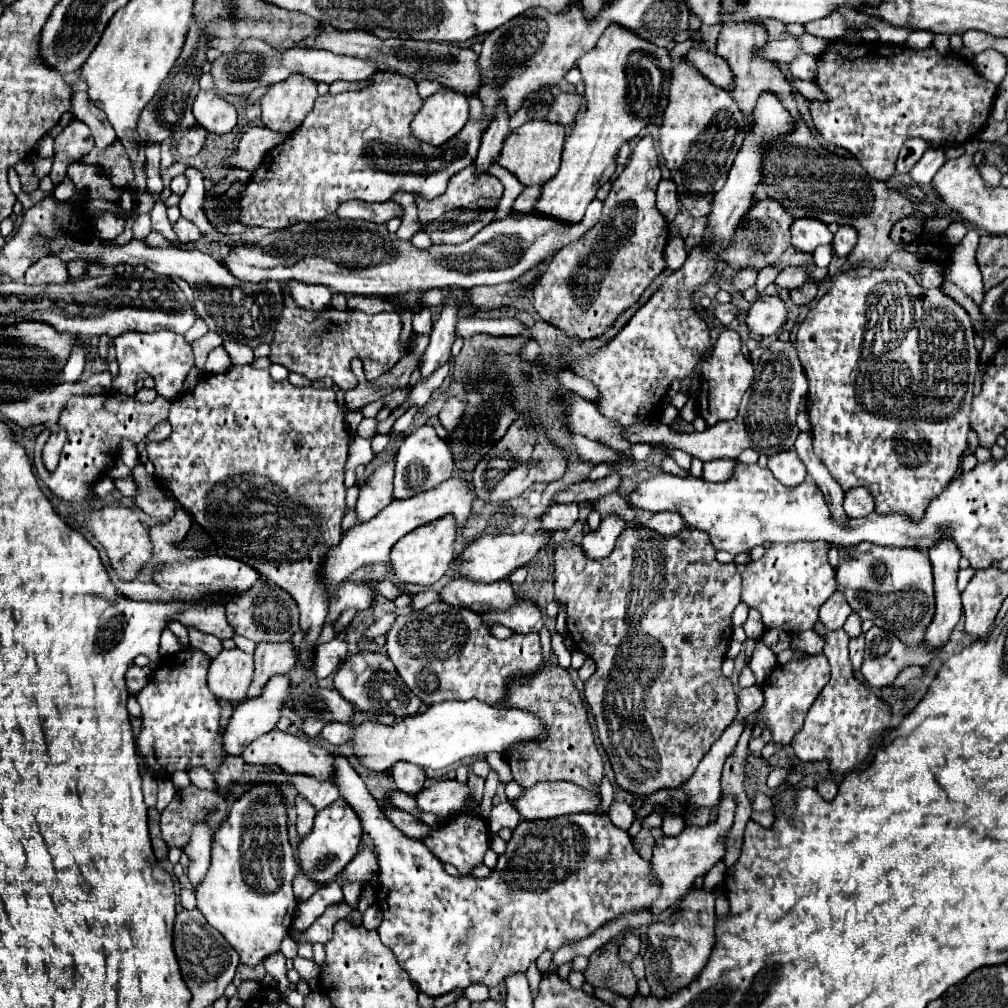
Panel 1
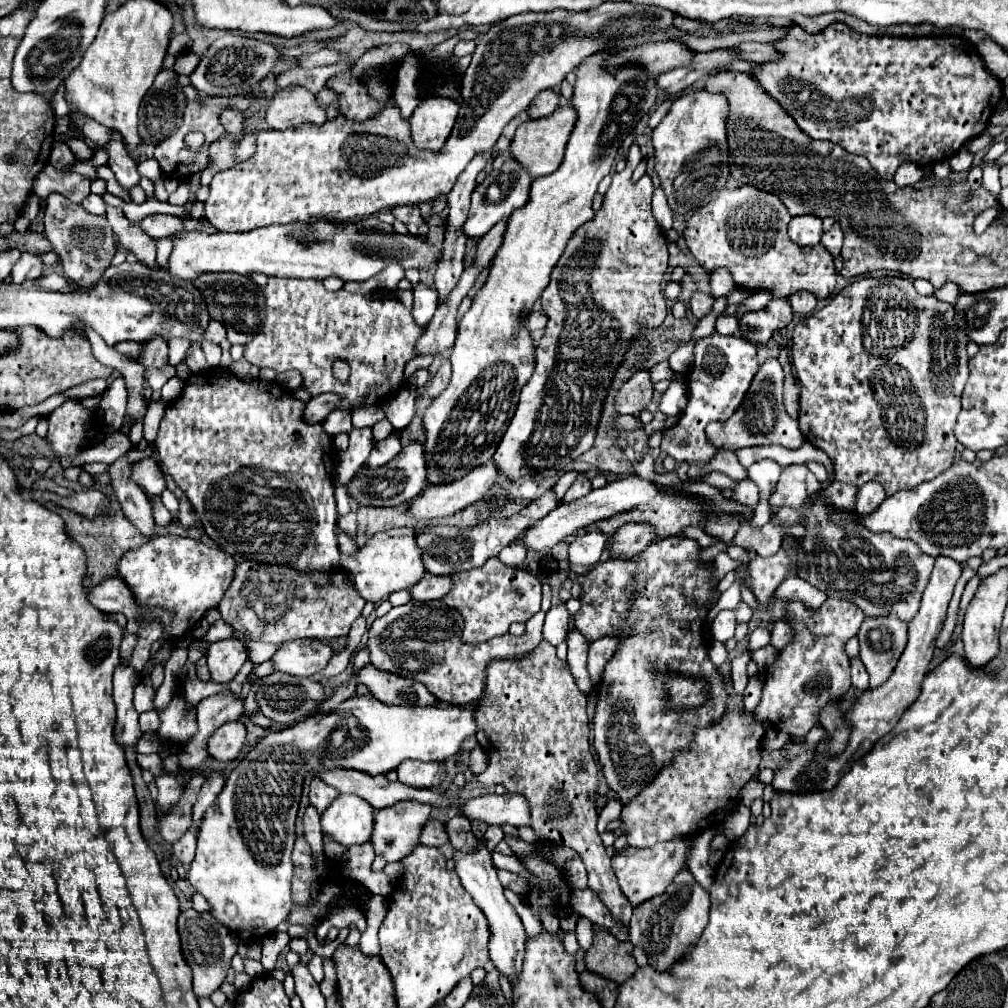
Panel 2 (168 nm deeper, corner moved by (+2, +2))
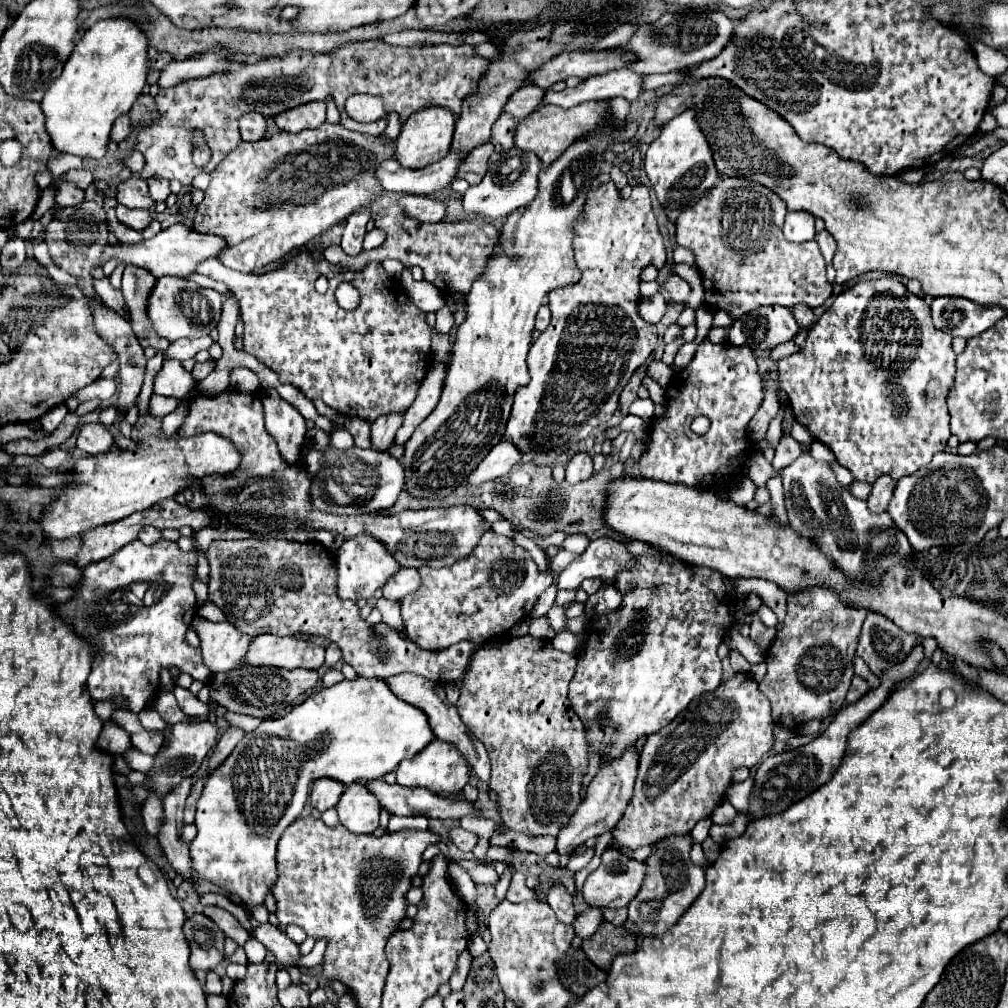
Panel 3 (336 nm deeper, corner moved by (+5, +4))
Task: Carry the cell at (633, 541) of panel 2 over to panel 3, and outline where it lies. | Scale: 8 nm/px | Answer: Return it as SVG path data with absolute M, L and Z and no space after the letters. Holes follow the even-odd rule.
M597 538L559 574L557 586L559 590L579 588L585 578L601 578L605 584L613 584L615 574L631 566L631 558L633 556L625 550L623 542Z

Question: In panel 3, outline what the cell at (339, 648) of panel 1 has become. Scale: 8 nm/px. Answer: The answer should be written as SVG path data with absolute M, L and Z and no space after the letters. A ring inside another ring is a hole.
M261 634L251 640L245 654L251 666L277 666L277 668L313 668L323 664L325 650L313 642L297 638L281 638L275 634Z

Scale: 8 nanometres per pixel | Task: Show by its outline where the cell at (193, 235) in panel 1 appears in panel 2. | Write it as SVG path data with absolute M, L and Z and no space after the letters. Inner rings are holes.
M152 214L142 220L142 228L146 228L152 238L178 236L180 232L184 232L184 218L172 214Z

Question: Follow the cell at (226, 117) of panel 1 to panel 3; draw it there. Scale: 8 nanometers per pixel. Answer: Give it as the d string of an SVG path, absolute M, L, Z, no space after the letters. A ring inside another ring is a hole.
M251 112L251 114L245 114L239 120L239 128L241 128L241 138L243 140L255 142L255 140L261 140L265 136L265 132L267 132L267 120L265 120L265 116Z

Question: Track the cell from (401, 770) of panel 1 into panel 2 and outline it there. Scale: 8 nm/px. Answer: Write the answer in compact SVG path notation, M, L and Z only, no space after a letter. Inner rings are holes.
M414 760L402 762L396 768L396 772L398 772L398 780L412 788L434 788L446 776L444 764L418 764Z

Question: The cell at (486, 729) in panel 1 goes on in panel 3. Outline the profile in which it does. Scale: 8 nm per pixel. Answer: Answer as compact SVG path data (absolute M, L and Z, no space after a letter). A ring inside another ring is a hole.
M359 676L355 680L343 680L331 688L315 690L305 702L295 706L289 714L263 720L261 726L241 738L235 750L219 764L207 778L205 790L197 802L195 824L199 828L197 838L191 842L191 860L199 878L209 880L229 894L239 894L251 910L263 904L265 894L277 878L275 850L279 834L301 814L295 810L295 800L305 804L301 794L309 794L309 784L317 778L333 778L341 784L369 782L383 778L395 770L401 760L413 758L433 740L427 716L415 706L397 698L385 680Z

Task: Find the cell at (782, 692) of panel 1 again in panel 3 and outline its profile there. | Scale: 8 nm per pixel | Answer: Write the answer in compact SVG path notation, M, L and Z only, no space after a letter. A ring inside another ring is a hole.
M823 588L787 598L787 616L767 650L767 674L759 682L759 690L773 706L775 724L797 728L813 718L829 718L845 704L865 616L865 610L843 604L839 596Z

